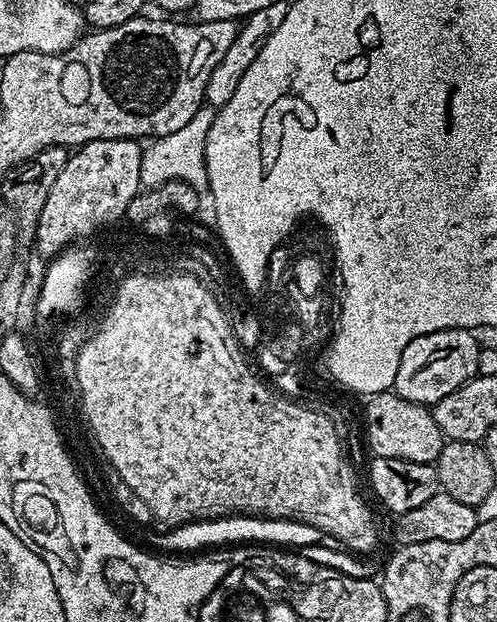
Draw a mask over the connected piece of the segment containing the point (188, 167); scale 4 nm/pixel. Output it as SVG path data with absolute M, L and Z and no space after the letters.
M201 106L184 127L177 129L177 133L169 133L160 139L150 140L143 147L139 182L144 188L158 188L167 183L183 182L191 186L200 197L210 192L209 173L205 161L205 137L209 137L209 129L213 126L215 112L214 107Z

